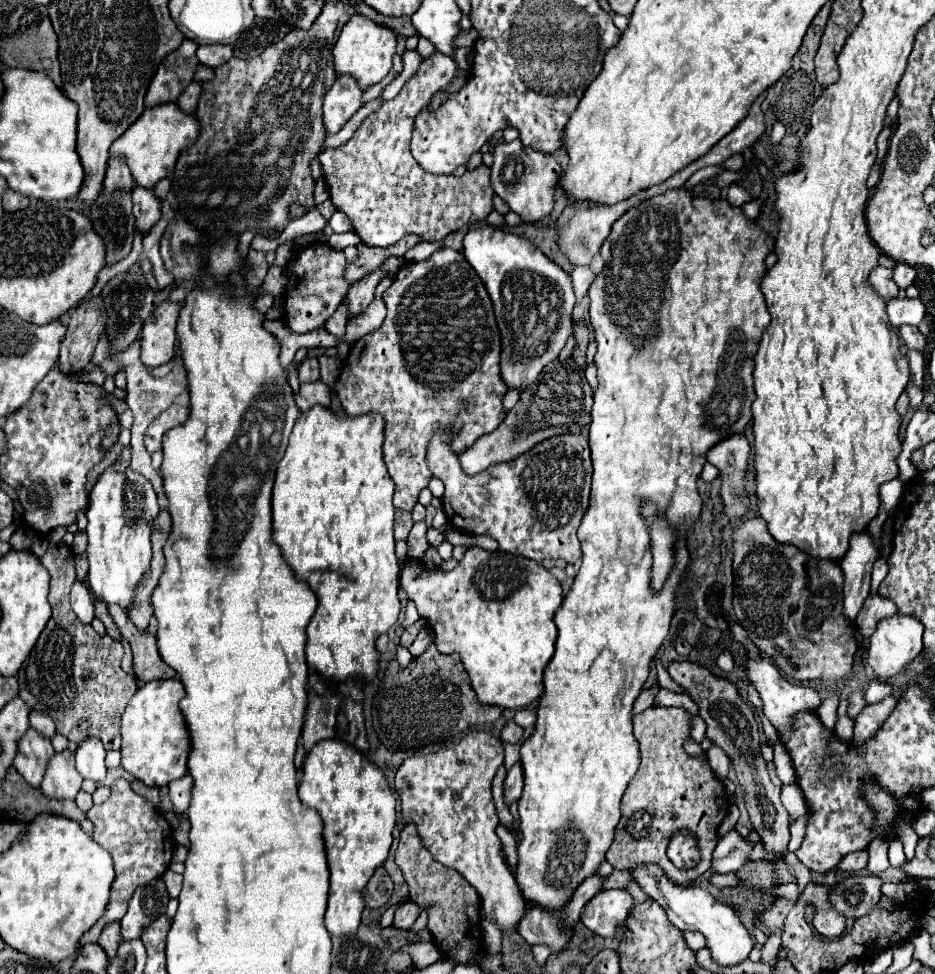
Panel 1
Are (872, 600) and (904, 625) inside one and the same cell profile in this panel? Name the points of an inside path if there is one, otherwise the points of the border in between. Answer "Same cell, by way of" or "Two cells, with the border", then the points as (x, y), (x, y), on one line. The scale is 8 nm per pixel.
Two cells, with the border (867, 639), (875, 633), (875, 630), (877, 629), (877, 624), (882, 619), (888, 618), (889, 616), (893, 617), (893, 614), (898, 613)

